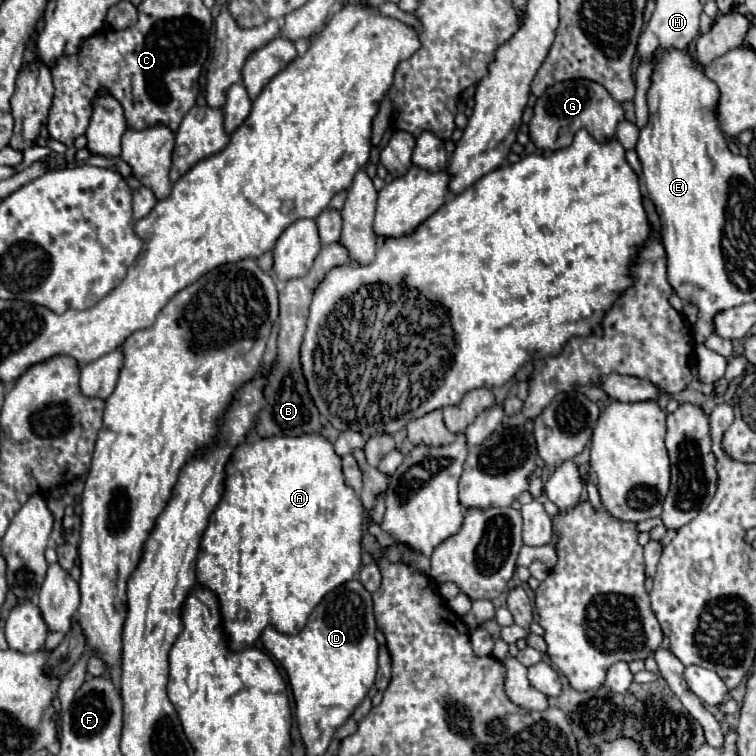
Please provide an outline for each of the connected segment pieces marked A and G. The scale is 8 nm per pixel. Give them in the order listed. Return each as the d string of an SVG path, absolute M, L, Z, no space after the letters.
M322 435L266 437L240 443L232 451L224 467L222 499L210 515L196 561L198 585L210 589L220 603L230 651L252 647L268 625L286 635L300 633L322 597L360 571L364 507L346 485L340 461Z
M562 81L552 85L534 105L534 117L530 119L530 139L538 149L558 151L572 143L574 133L586 129L596 141L604 141L616 133L616 125L624 119L622 105L610 97L610 93L594 81Z

